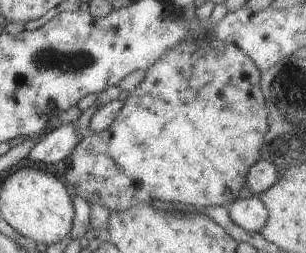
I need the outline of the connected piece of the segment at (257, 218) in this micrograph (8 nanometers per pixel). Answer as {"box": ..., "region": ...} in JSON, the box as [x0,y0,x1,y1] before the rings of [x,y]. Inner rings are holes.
{"box":[226,196,267,232],"region":[[[257,196],[236,198],[227,206],[226,211],[230,220],[246,232],[259,231],[267,219],[266,207]]]}

